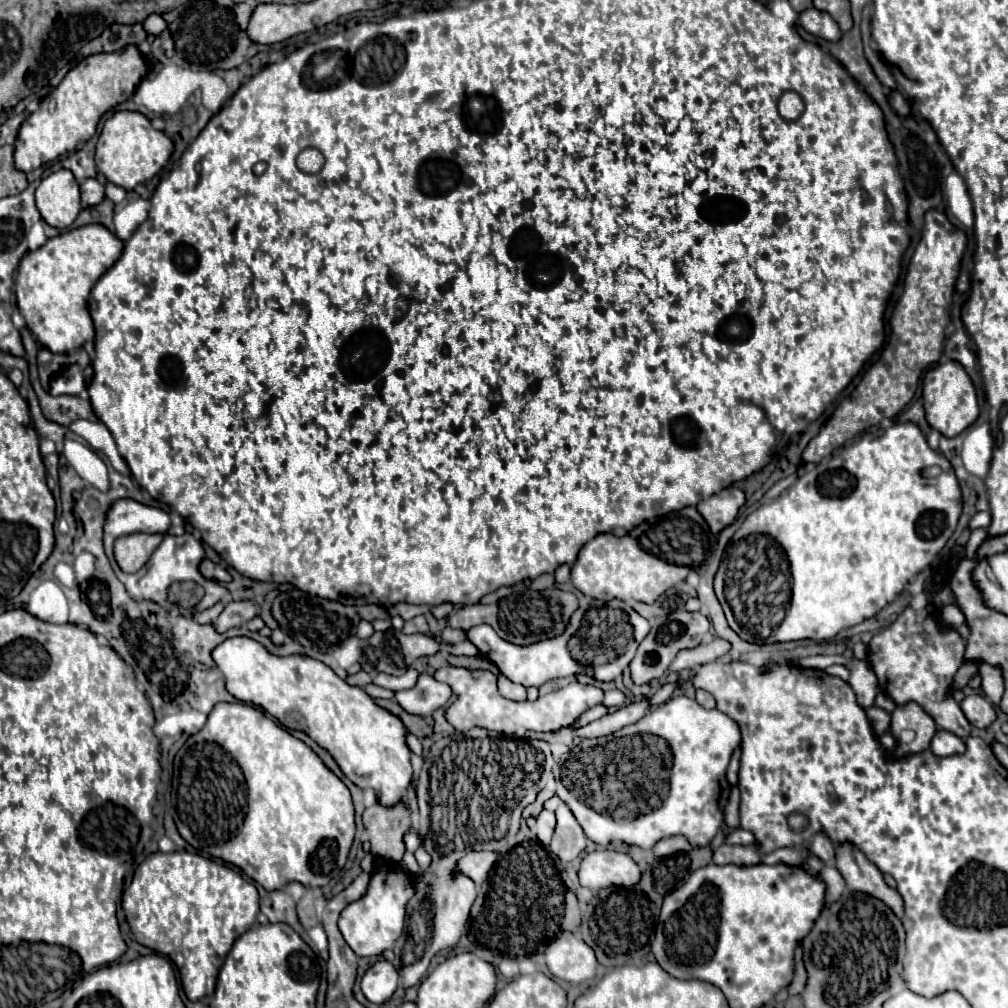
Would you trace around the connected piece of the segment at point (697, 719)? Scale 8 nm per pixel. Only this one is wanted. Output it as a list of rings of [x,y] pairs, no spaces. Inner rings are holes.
[[[677,695],[671,697],[665,705],[659,705],[657,709],[649,711],[637,723],[623,727],[617,733],[617,737],[637,733],[651,733],[663,737],[673,751],[671,789],[659,809],[633,819],[613,819],[609,815],[601,815],[590,807],[583,806],[583,803],[577,803],[577,799],[573,799],[573,795],[565,787],[557,789],[557,797],[569,805],[575,819],[583,827],[585,835],[597,845],[609,845],[613,841],[618,841],[627,845],[637,845],[641,849],[653,849],[657,841],[667,839],[671,835],[685,835],[693,847],[709,845],[709,841],[715,837],[715,833],[723,823],[723,809],[729,797],[729,783],[725,779],[725,769],[729,765],[731,753],[741,743],[739,725],[733,719],[729,719],[729,715],[717,709],[703,709],[695,699]],[[699,757],[701,757],[701,785],[699,785]]]

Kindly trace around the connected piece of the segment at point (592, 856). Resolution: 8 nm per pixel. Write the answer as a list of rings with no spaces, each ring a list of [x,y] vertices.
[[[593,851],[581,861],[579,881],[591,891],[601,891],[609,885],[631,887],[641,881],[641,869],[625,853]]]

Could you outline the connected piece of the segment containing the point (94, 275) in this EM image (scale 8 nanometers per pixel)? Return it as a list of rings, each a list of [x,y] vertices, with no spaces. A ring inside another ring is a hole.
[[[85,225],[49,239],[37,251],[25,253],[15,279],[17,307],[43,347],[53,353],[67,353],[93,341],[93,321],[87,305],[89,293],[121,257],[121,251],[123,241],[109,229],[103,225]]]

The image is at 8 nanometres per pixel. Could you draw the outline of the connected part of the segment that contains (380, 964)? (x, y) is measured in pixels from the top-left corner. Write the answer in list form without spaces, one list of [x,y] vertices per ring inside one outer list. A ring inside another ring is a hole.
[[[387,959],[377,961],[363,977],[361,989],[371,1003],[385,1003],[399,985],[399,973]]]

